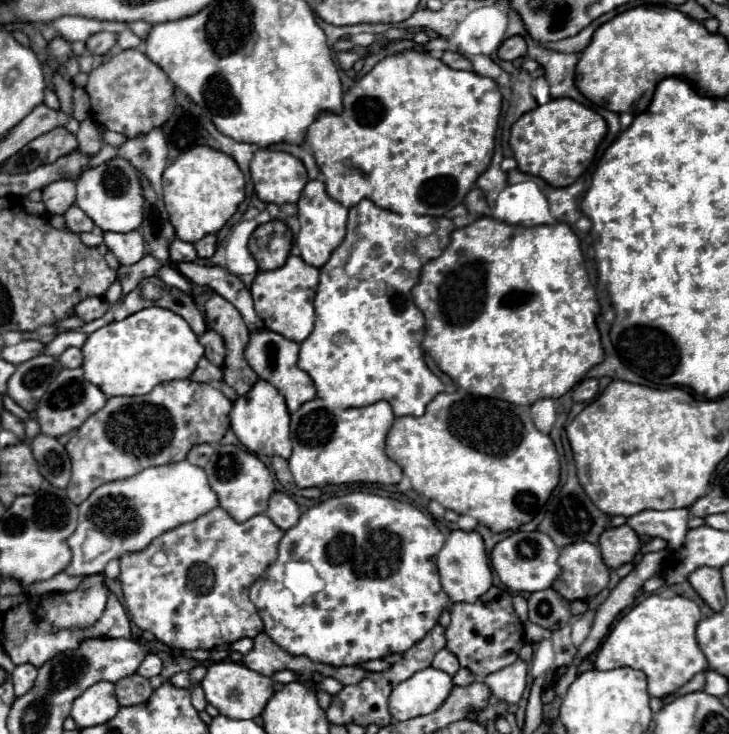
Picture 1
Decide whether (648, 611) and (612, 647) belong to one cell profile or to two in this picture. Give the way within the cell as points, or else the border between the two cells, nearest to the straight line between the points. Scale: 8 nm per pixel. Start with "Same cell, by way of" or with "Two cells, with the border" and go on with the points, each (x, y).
Same cell, by way of (635, 613)

